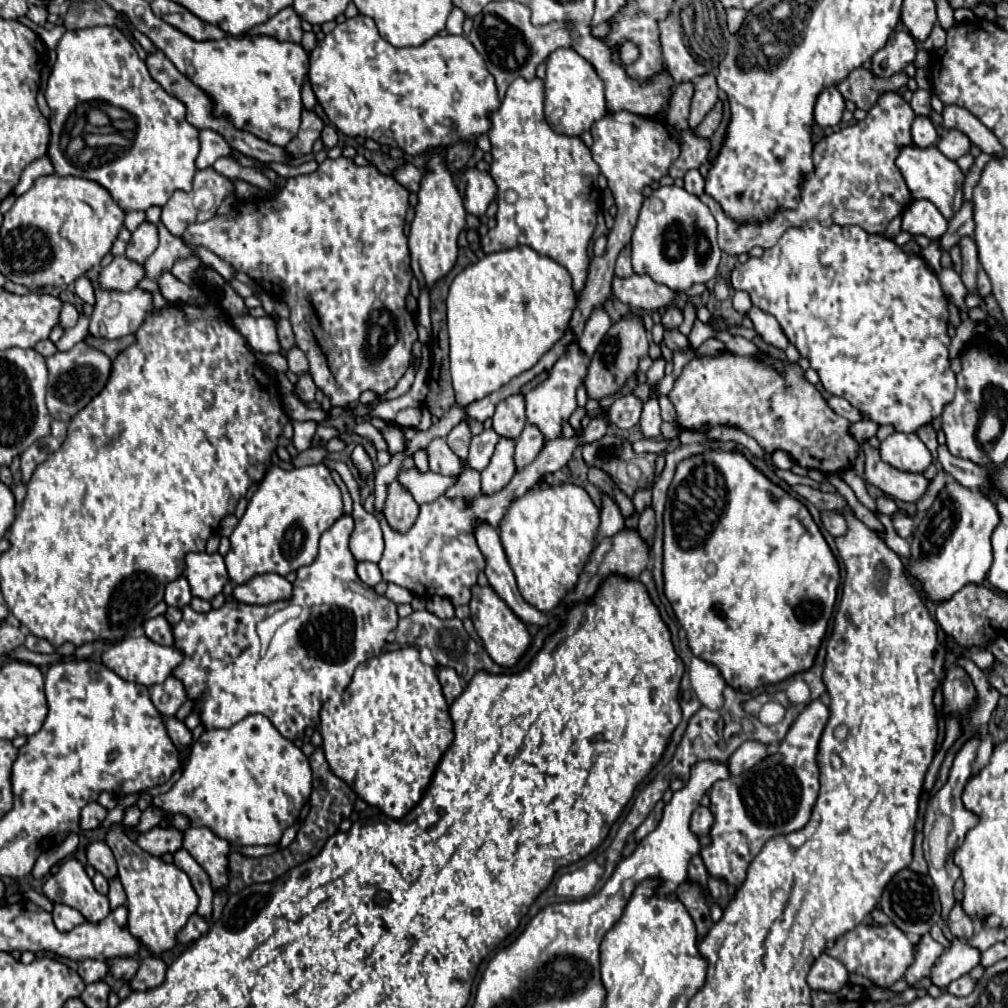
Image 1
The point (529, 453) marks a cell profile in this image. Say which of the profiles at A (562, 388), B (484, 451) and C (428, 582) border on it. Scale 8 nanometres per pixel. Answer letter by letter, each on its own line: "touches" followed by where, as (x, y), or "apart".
A: touches (538, 430)
B: apart
C: touches (532, 461)

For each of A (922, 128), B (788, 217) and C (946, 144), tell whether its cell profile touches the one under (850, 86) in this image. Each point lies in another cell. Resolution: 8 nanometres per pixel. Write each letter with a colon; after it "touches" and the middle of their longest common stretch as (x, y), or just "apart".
A: apart
B: touches (879, 96)
C: apart

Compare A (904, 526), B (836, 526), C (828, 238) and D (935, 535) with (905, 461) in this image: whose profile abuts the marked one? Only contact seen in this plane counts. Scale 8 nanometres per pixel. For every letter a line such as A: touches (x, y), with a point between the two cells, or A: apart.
A: apart
B: apart
C: touches (906, 432)
D: apart

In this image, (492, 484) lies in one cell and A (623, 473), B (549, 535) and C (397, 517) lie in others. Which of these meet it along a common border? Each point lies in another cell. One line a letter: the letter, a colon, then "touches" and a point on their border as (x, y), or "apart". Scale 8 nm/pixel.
A: apart
B: apart
C: apart

